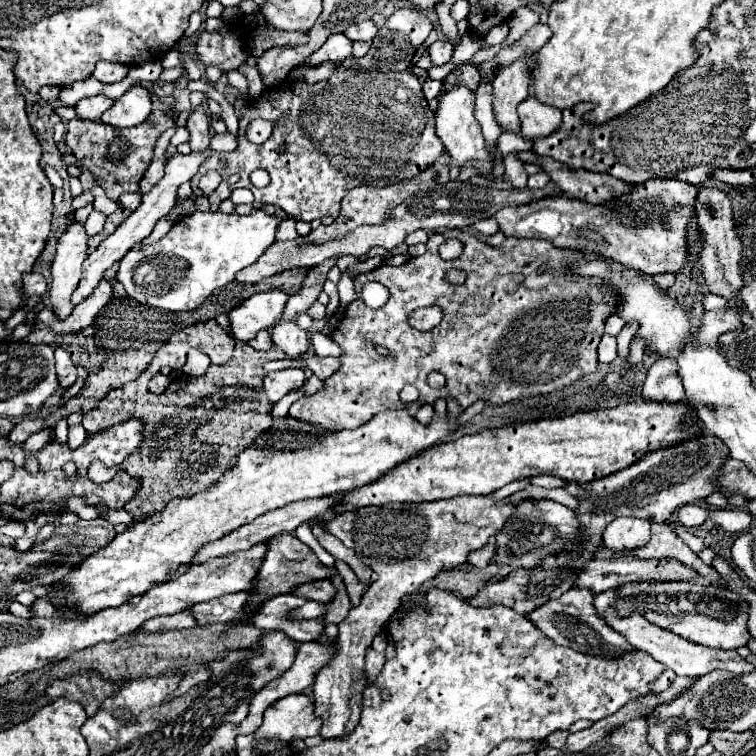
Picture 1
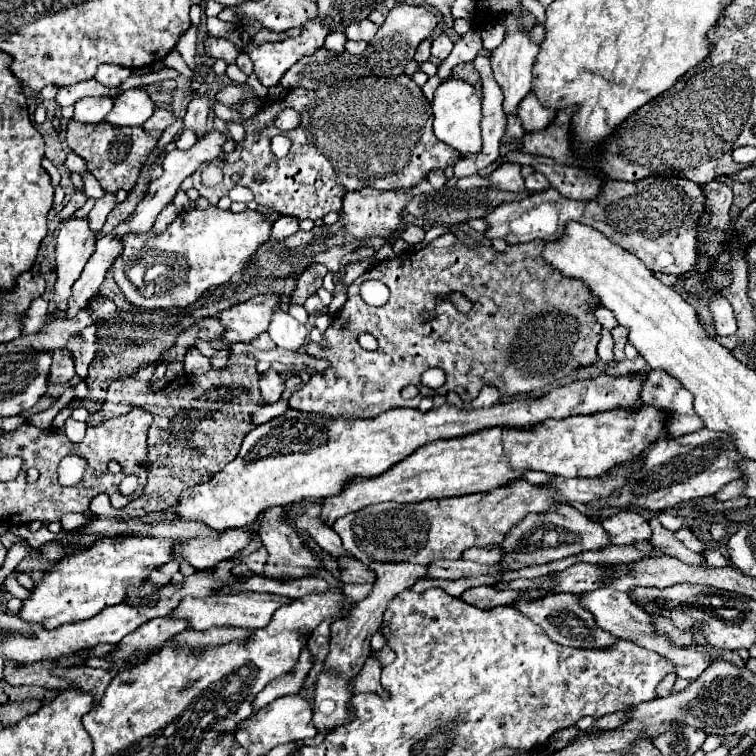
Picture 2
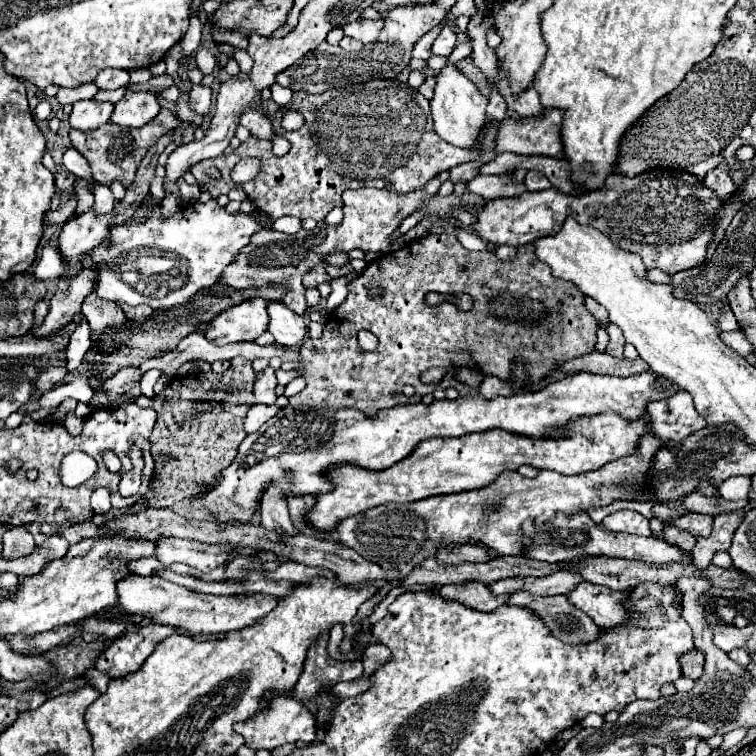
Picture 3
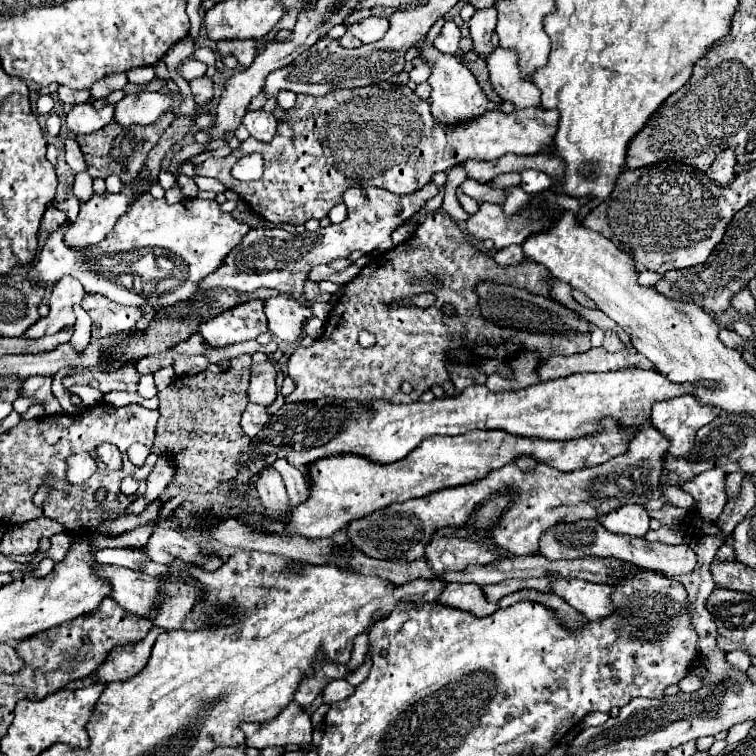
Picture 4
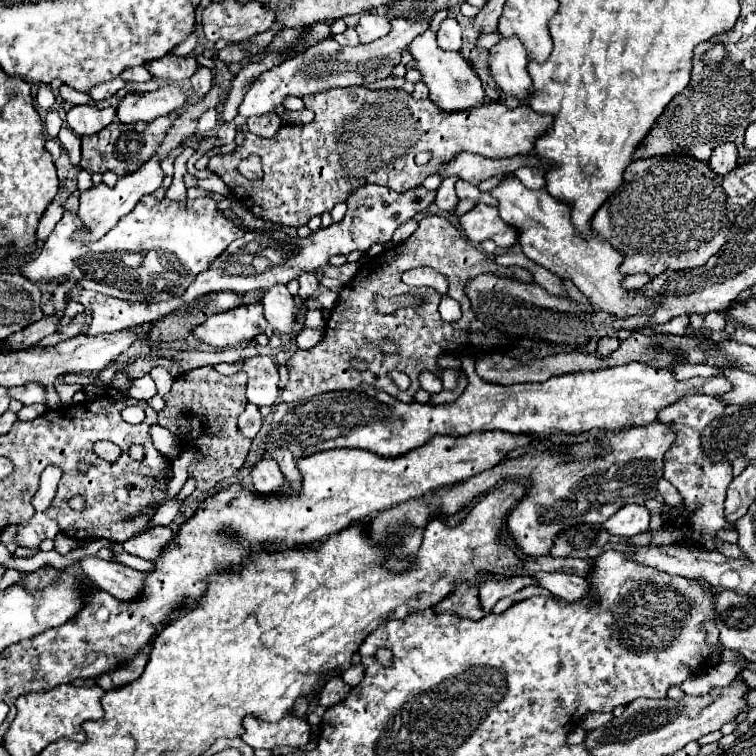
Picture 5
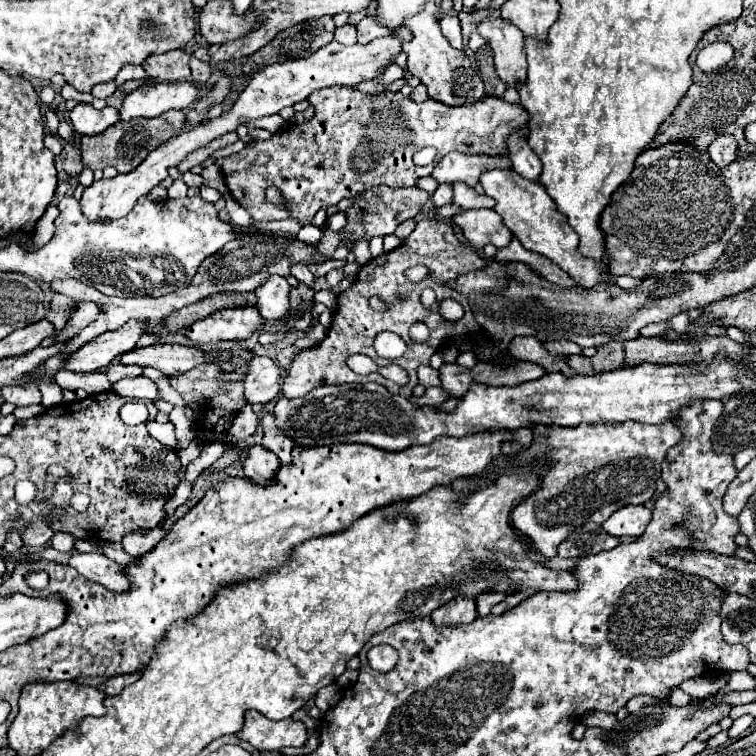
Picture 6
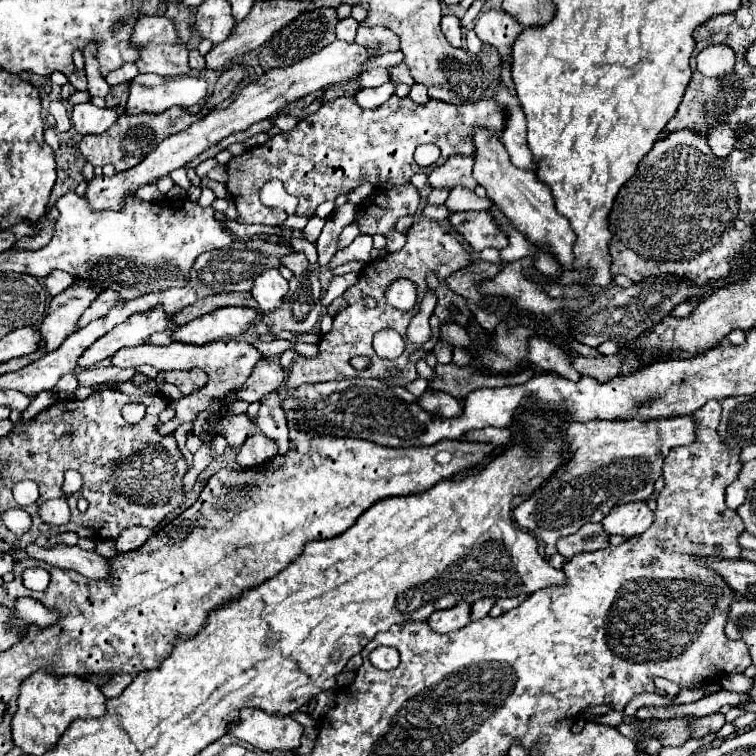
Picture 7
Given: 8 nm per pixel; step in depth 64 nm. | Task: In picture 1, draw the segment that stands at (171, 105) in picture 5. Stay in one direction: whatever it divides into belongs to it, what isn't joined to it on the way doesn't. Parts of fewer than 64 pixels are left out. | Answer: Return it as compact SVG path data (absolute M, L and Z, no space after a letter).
M136 86L130 88L122 98L118 98L100 120L116 128L130 128L142 124L150 112L152 112L150 92L146 88Z

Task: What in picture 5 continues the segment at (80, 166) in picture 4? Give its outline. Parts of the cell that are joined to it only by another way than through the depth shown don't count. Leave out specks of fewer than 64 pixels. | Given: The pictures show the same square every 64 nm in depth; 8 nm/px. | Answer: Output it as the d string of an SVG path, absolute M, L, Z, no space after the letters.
M62 128L58 134L58 140L64 146L64 150L68 150L70 162L74 166L80 166L80 138L70 128Z

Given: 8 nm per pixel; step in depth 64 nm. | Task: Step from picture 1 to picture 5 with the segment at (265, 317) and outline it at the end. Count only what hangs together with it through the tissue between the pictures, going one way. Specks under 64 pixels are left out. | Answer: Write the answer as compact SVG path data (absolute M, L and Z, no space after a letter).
M256 302L250 306L238 306L228 312L214 314L204 324L196 326L192 334L214 348L228 348L254 340L266 330L268 322L264 320L262 304Z

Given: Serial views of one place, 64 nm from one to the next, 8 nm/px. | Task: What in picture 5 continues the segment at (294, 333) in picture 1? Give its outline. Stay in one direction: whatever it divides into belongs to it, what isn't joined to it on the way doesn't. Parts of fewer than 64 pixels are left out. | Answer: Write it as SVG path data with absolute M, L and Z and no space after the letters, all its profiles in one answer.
M284 284L268 288L262 298L262 306L268 324L278 336L288 336L294 330L294 322L300 314L300 308L296 308L294 298Z

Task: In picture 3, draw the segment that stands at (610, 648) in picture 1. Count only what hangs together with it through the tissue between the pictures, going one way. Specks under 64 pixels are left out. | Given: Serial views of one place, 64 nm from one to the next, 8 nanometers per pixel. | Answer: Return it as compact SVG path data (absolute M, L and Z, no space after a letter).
M528 592L510 594L508 604L534 610L544 622L552 622L552 636L564 644L592 642L600 636L594 620L570 604L568 596L532 596Z

